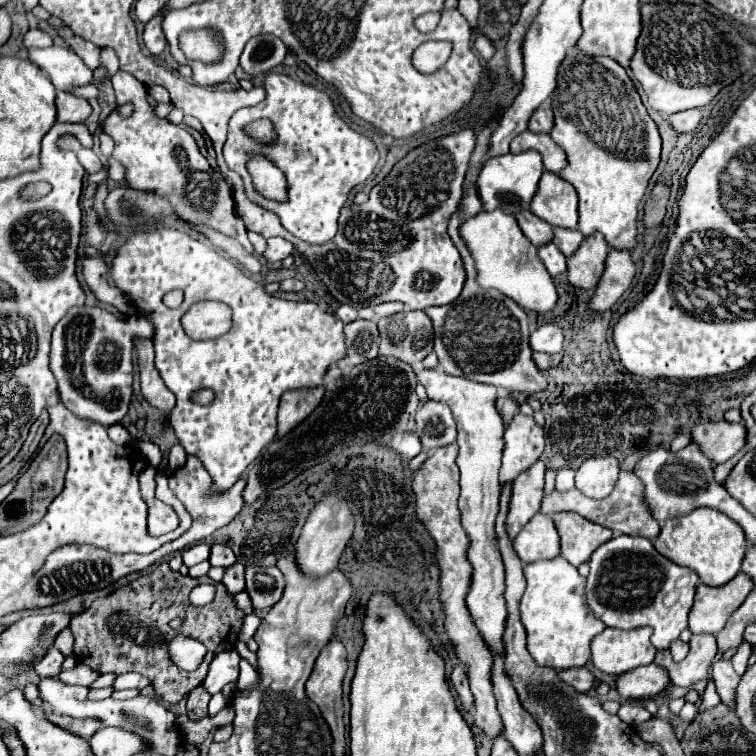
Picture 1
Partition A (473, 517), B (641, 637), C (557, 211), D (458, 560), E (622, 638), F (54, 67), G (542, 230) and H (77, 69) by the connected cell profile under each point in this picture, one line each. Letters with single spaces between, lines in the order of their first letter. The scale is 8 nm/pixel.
A
B E
C
D
F H
G

